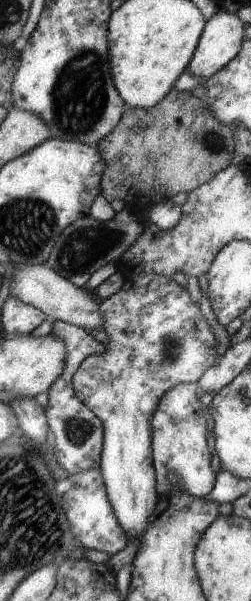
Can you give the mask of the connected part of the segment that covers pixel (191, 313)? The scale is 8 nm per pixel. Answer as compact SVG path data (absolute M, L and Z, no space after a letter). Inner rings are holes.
M144 273L128 277L118 293L99 304L100 313L104 317L103 330L108 335L109 343L104 353L88 357L80 363L72 379L72 388L78 400L102 421L104 442L99 469L102 471L104 486L115 507L116 517L124 527L127 542L136 541L140 544L144 531L154 517L160 497L152 454L152 415L170 389L180 383L197 383L203 377L216 359L219 342L202 317L198 303L192 303L187 287L181 287L164 275Z

